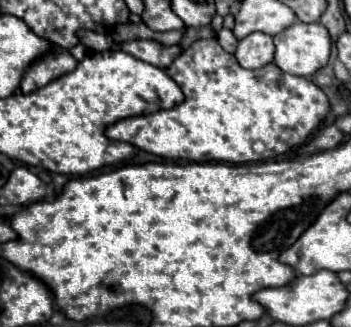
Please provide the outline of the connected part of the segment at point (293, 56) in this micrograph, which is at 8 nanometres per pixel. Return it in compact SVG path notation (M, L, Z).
M296 21L274 37L274 45L274 63L282 71L310 77L328 63L332 43L324 25Z

